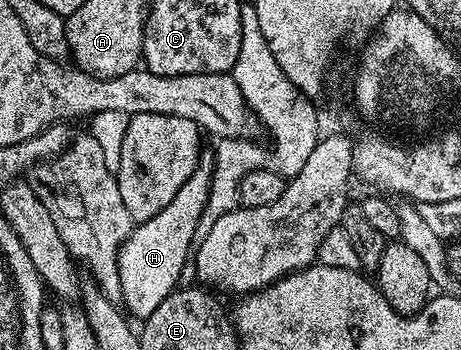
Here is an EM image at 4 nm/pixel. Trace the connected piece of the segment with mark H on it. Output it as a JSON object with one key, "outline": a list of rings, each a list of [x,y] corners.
{"outline":[[[199,159],[198,168],[192,178],[188,178],[188,182],[184,182],[184,186],[176,190],[172,202],[168,202],[168,206],[164,206],[164,210],[160,210],[156,218],[148,218],[131,227],[130,237],[126,239],[118,255],[118,269],[122,290],[121,303],[124,308],[126,304],[125,311],[135,321],[146,321],[152,310],[156,310],[156,306],[160,306],[160,302],[164,302],[164,298],[168,298],[168,294],[172,294],[175,288],[179,287],[181,280],[178,279],[191,263],[192,249],[196,244],[194,235],[200,232],[202,215],[210,206],[210,189],[213,186],[213,159]]]}

